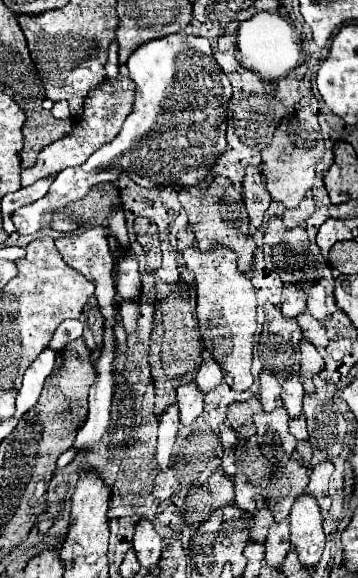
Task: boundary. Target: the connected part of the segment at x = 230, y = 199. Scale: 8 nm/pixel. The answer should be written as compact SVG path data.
M217 176L201 198L193 198L191 194L185 194L185 212L189 218L189 226L197 238L197 248L201 252L221 248L221 246L229 248L237 256L239 272L249 274L247 268L255 266L253 262L255 242L249 234L249 218L243 206L243 198L227 178Z

